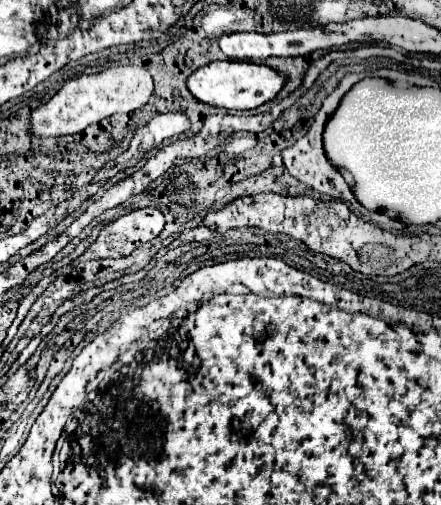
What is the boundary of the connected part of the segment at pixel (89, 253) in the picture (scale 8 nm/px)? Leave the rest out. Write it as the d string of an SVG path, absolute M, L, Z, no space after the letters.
M154 207L134 209L102 227L96 241L72 263L73 267L104 257L126 257L152 241L164 229L164 215Z

